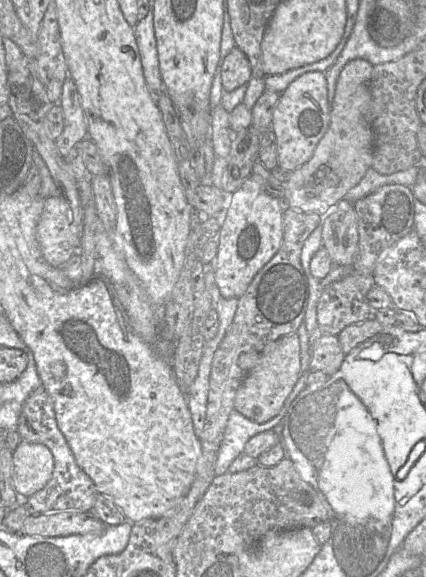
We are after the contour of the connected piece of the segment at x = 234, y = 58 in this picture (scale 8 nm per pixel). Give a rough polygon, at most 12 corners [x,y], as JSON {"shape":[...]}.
{"shape":[[233,48],[222,64],[222,88],[232,92],[252,78],[247,56]]}

